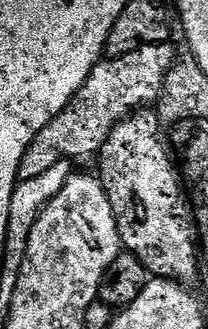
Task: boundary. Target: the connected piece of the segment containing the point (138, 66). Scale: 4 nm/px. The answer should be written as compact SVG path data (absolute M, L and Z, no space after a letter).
M172 41L147 44L143 48L135 48L135 52L127 52L127 56L106 57L98 62L79 88L79 92L75 92L67 108L63 108L63 112L59 112L59 116L55 116L51 124L47 124L47 128L39 132L39 136L35 136L35 140L31 140L31 148L23 152L23 160L19 164L20 181L35 180L35 176L47 172L47 168L55 168L55 164L60 162L78 160L77 158L85 158L88 154L100 155L103 144L122 120L142 108L152 107L160 99L167 76L179 57L178 51L173 51L173 45Z

